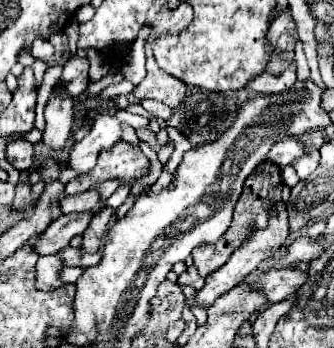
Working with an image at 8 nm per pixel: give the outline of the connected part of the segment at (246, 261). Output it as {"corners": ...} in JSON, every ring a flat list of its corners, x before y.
{"corners":[[277,203,273,207,273,213,271,213,271,219,269,219,269,225,267,229,263,231,253,231,253,237,247,239,247,243,243,243,237,251,233,251,233,255,229,257,229,261,219,267,219,271,207,275,207,283,201,291,197,291,197,297,195,297,195,307,209,307,217,297,221,297,223,293,227,293,229,289,233,289,235,285,239,285,251,271,257,269,257,265,261,261,265,261,267,257,275,255,287,241,287,235,289,235,289,221,287,221,287,211,285,211,285,205,283,203]]}

